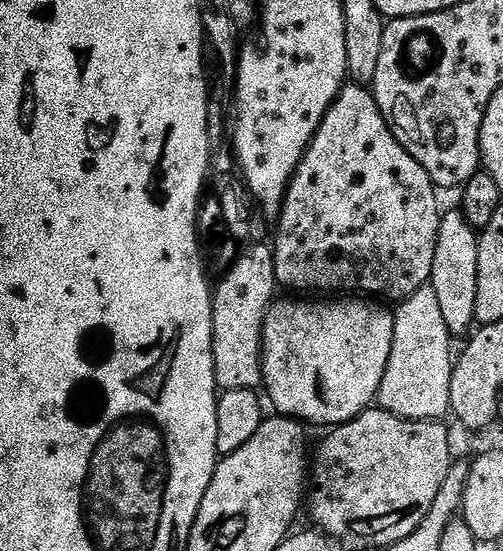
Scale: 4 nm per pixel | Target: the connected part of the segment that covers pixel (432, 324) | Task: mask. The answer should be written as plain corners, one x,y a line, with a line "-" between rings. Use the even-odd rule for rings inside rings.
424,286
397,304
388,369
378,390
377,406
401,419
442,421
451,414
450,386
455,360
450,359
452,336
440,313
432,286

